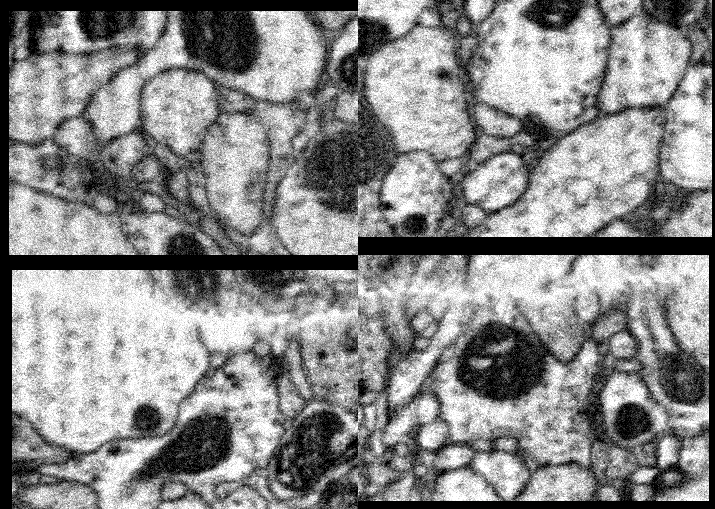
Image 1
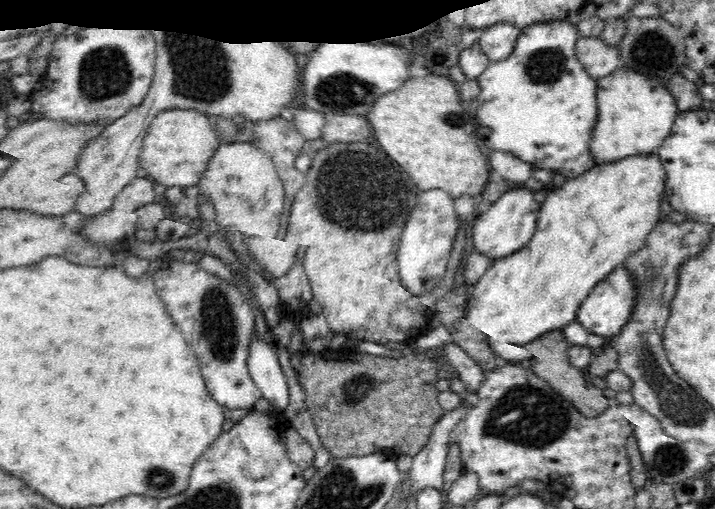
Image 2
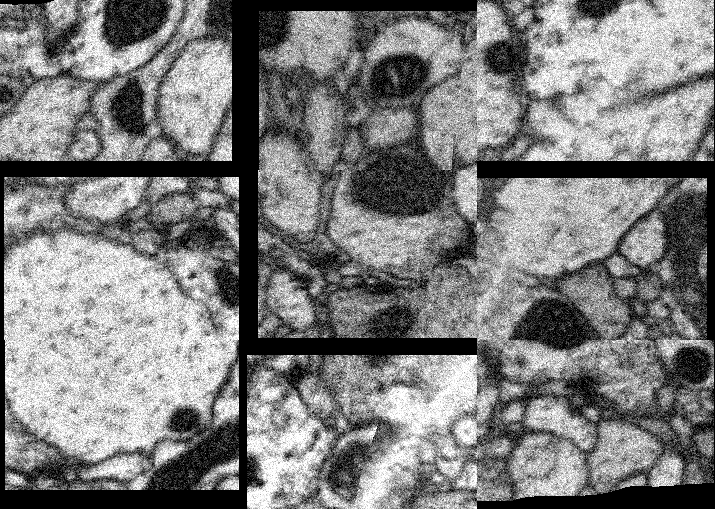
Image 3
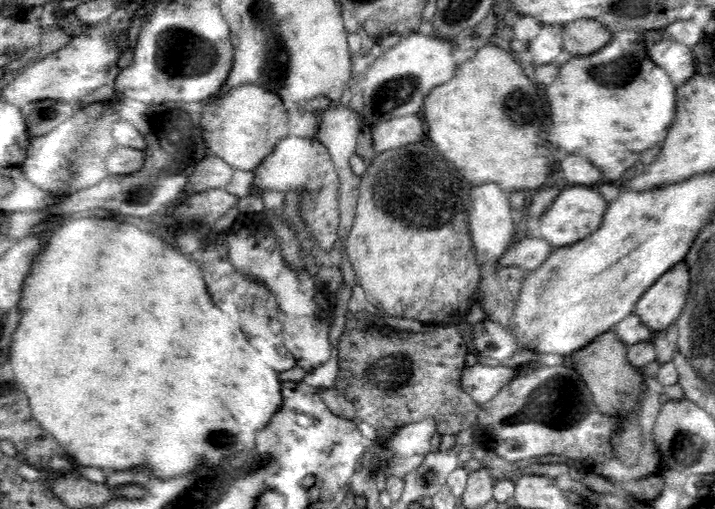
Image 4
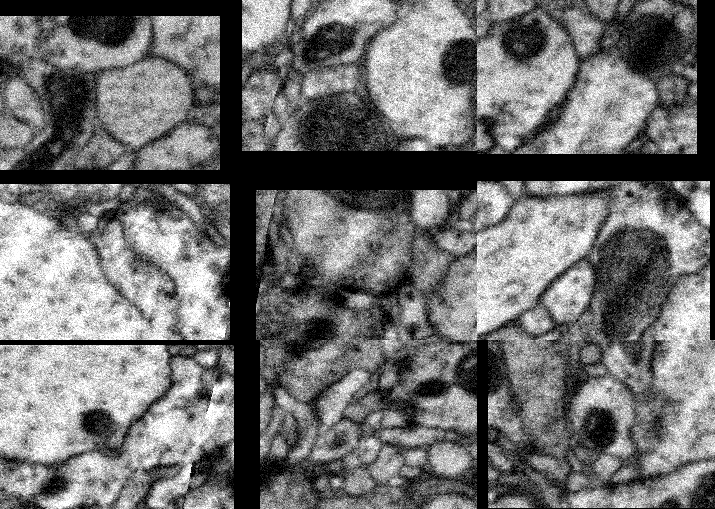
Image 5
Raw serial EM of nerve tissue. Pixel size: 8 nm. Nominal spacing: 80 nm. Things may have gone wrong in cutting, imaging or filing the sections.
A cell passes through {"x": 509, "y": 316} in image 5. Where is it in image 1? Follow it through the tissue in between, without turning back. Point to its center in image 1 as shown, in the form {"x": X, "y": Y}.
{"x": 602, "y": 172}

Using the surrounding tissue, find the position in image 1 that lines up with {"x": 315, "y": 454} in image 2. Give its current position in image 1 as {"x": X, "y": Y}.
{"x": 300, "y": 400}

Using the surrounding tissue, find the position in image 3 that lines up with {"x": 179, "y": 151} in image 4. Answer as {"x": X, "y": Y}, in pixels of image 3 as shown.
{"x": 128, "y": 131}

